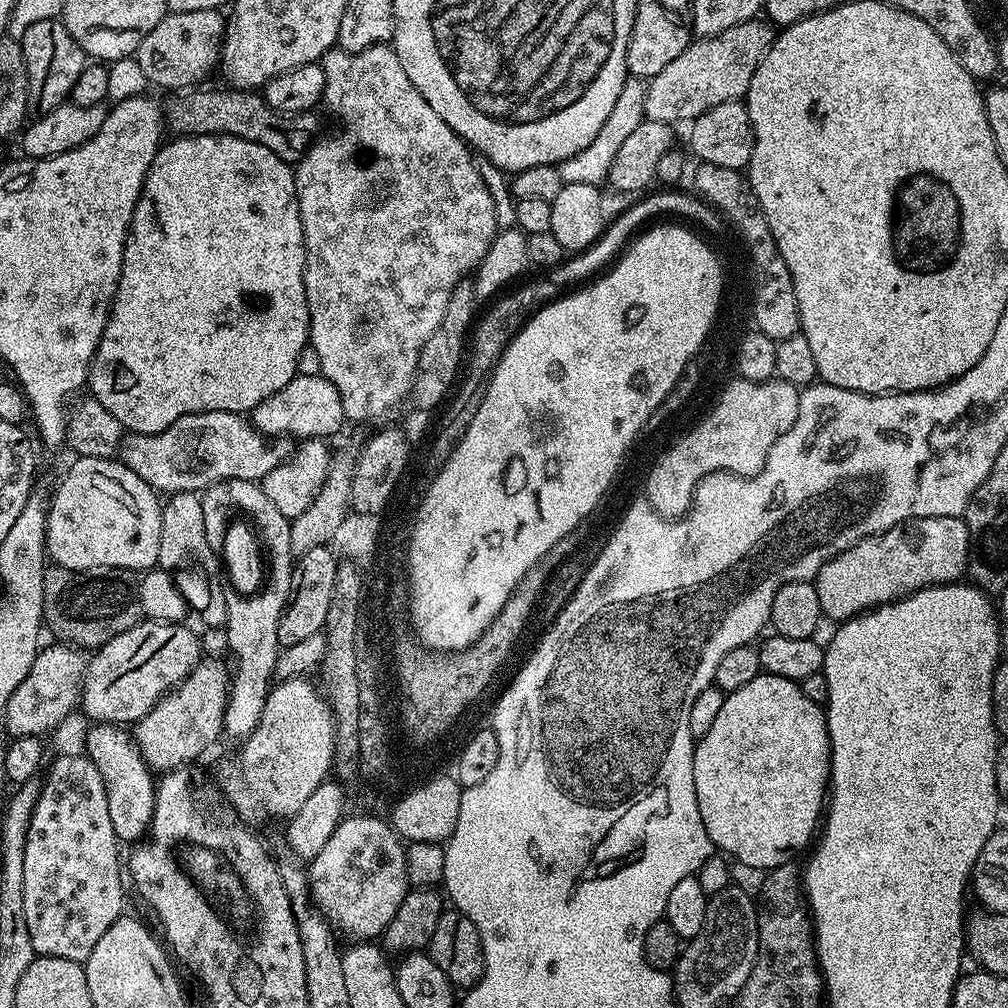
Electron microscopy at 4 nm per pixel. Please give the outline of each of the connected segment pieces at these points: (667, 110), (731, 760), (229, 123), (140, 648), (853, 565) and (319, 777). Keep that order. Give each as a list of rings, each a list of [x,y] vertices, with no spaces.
[[[760,18],[730,26],[722,34],[693,39],[674,62],[662,69],[662,74],[647,81],[645,117],[671,125],[676,120],[691,122],[722,102],[747,97],[750,78],[754,78],[754,70],[758,70],[773,39],[773,25]]]
[[[761,674],[754,678],[754,682],[746,682],[746,686],[727,693],[722,702],[722,710],[718,710],[717,720],[710,725],[710,730],[706,730],[704,736],[699,737],[692,754],[692,761],[694,762],[694,790],[698,798],[698,810],[702,814],[702,822],[706,826],[706,834],[710,834],[713,845],[721,853],[731,857],[733,861],[735,861],[734,859],[741,860],[748,868],[771,870],[777,868],[779,864],[789,863],[793,859],[792,855],[795,852],[800,852],[804,847],[806,847],[805,849],[809,847],[810,841],[821,823],[822,813],[826,808],[826,793],[830,788],[831,759],[832,747],[828,745],[828,717],[825,709],[811,701],[803,693],[801,685],[797,681],[787,680],[781,676]]]
[[[231,86],[224,88],[212,88],[209,92],[200,92],[204,90],[188,90],[173,102],[169,108],[166,108],[166,124],[173,133],[180,136],[237,136],[246,142],[258,142],[266,146],[278,158],[282,158],[289,164],[295,165],[301,158],[307,154],[309,148],[316,143],[321,135],[320,120],[316,117],[315,111],[310,112],[279,112],[271,108],[263,95],[256,90],[237,90]]]
[[[145,619],[130,630],[110,638],[91,653],[84,669],[79,707],[97,724],[135,726],[167,692],[196,669],[202,659],[201,637],[183,623],[161,624]]]
[[[935,516],[934,518],[914,518],[896,524],[889,532],[880,532],[860,540],[850,550],[828,560],[814,581],[818,600],[827,619],[843,622],[851,620],[862,612],[870,612],[883,604],[892,604],[904,596],[914,594],[923,588],[933,588],[935,584],[950,584],[959,581],[968,571],[968,548],[972,536],[966,522],[959,516]]]
[[[308,678],[280,680],[268,693],[258,726],[237,747],[240,749],[237,750],[236,757],[226,761],[220,768],[219,791],[241,821],[264,820],[267,816],[290,818],[298,814],[298,810],[302,810],[302,805],[309,800],[310,794],[314,794],[314,790],[318,790],[318,786],[329,779],[332,758],[334,760],[338,754],[336,721],[325,693],[321,689],[320,693],[310,681]]]

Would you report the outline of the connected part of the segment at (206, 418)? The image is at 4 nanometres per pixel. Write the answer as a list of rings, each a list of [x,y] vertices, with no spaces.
[[[192,412],[175,420],[166,430],[158,434],[128,434],[120,442],[118,459],[138,478],[142,478],[160,494],[178,492],[203,493],[204,489],[223,480],[263,481],[274,466],[278,466],[290,455],[289,441],[283,436],[263,436],[247,415],[239,412]]]

